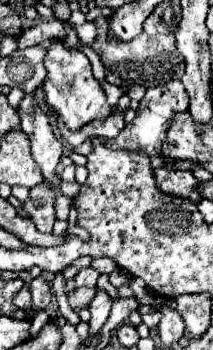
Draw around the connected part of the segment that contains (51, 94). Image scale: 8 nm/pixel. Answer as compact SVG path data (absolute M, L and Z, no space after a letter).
M60 40L50 42L46 56L44 56L44 66L46 66L46 72L48 72L46 80L44 80L46 100L60 114L66 128L80 130L86 122L102 120L110 114L112 106L106 100L102 84L92 76L90 60L86 58L86 54L82 50L68 48Z

